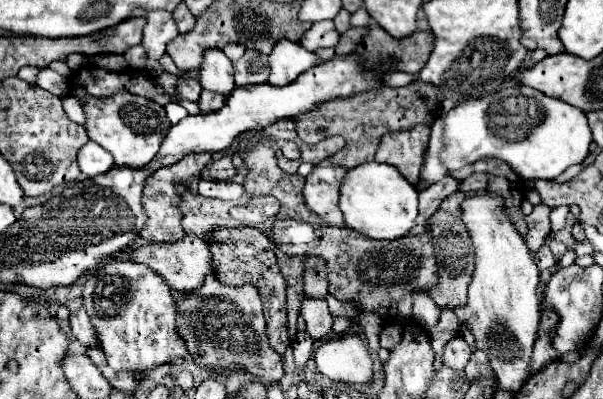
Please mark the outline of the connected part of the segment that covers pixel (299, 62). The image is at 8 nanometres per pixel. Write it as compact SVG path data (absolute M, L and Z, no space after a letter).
M279 40L277 46L273 46L273 52L269 54L269 78L267 84L271 86L287 86L291 84L299 74L309 70L311 66L319 64L319 58L303 50L299 42L287 42Z

